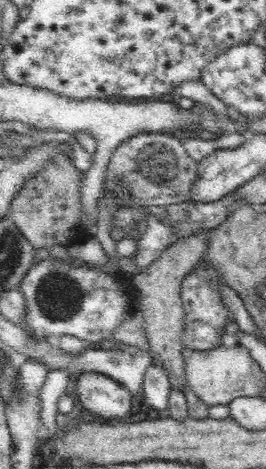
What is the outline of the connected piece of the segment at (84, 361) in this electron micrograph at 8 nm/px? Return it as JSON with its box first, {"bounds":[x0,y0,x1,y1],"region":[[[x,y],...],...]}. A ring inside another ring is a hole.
{"bounds":[68,348,151,392],"region":[[[117,348],[87,350],[81,357],[73,360],[68,367],[73,375],[86,370],[100,370],[120,381],[130,392],[141,392],[141,381],[146,368],[151,365],[149,356],[131,348],[130,353],[118,351]]]}

